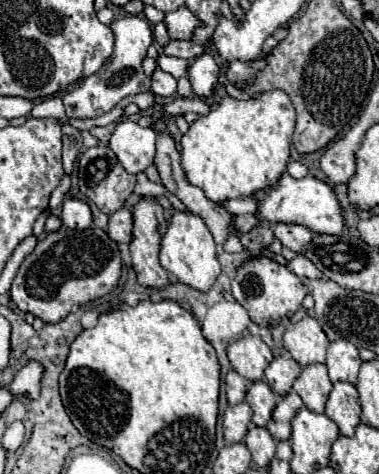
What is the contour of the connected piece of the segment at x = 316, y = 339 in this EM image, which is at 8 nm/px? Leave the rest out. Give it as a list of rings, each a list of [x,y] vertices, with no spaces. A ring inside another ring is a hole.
[[[307,316],[285,332],[283,346],[301,366],[307,366],[313,362],[325,362],[325,350],[329,346],[329,340],[319,322]]]

